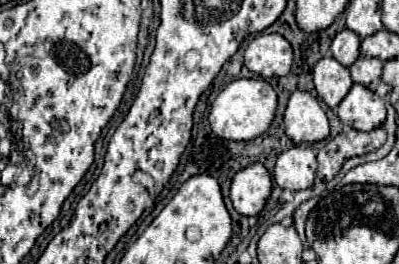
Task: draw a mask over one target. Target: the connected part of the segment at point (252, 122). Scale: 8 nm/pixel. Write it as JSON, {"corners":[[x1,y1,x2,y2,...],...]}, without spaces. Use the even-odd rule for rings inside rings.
{"corners":[[236,79,228,83,220,95,214,99,210,107,210,127,220,139,228,141,250,141,258,135,262,135,276,113,278,101,276,91,264,81,264,79]]}

